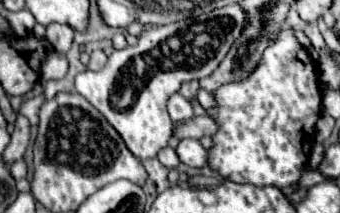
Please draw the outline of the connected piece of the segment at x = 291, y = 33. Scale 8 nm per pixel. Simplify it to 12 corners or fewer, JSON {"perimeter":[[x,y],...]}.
{"perimeter":[[283,28],[213,92],[207,166],[295,184],[321,112],[317,66]]}

